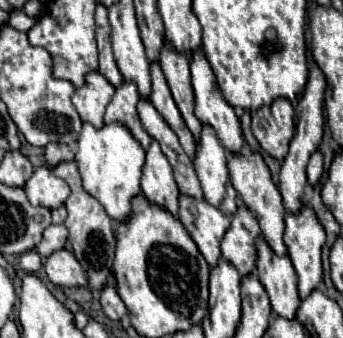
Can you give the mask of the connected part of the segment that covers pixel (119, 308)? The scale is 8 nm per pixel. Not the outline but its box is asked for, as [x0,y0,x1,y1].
[100,282,128,320]

